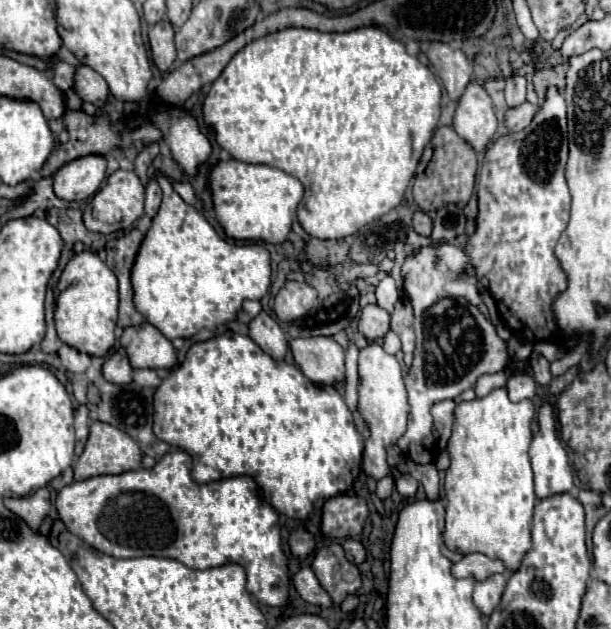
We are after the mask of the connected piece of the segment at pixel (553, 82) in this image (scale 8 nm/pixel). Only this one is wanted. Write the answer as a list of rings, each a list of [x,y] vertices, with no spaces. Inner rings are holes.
[[[567,63],[557,65],[557,67],[549,67],[549,69],[539,69],[535,71],[533,83],[535,83],[535,91],[537,95],[543,99],[547,95],[547,87],[559,87],[565,89],[565,75],[567,75]]]

